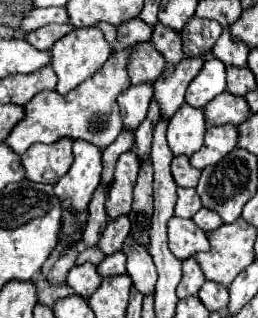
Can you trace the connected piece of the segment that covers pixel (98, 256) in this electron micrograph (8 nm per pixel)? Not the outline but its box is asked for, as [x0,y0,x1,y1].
[76,247,106,265]

